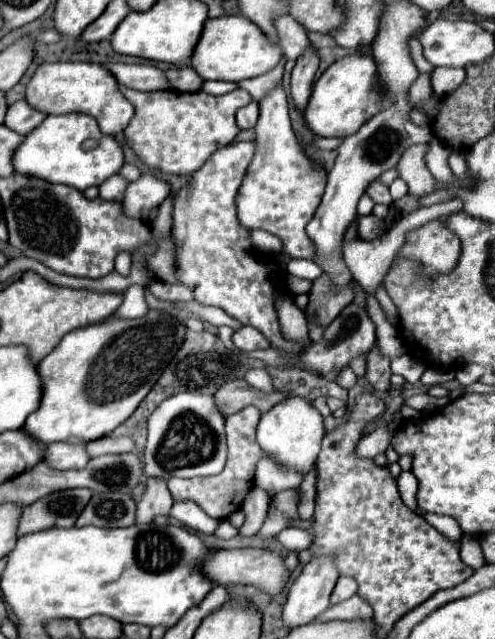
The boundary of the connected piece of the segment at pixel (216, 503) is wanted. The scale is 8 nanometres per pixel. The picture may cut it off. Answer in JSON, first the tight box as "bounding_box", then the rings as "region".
{"bounding_box":[168,406,262,518],"region":[[[246,406],[244,410],[228,416],[226,418],[228,460],[226,460],[224,470],[218,476],[208,476],[208,478],[190,478],[190,480],[170,478],[168,480],[168,490],[172,494],[172,500],[174,502],[192,500],[212,518],[228,518],[230,514],[238,512],[242,508],[242,502],[244,502],[246,494],[254,486],[256,462],[262,458],[262,448],[256,442],[256,426],[258,426],[260,414],[262,412],[258,408]]]}

